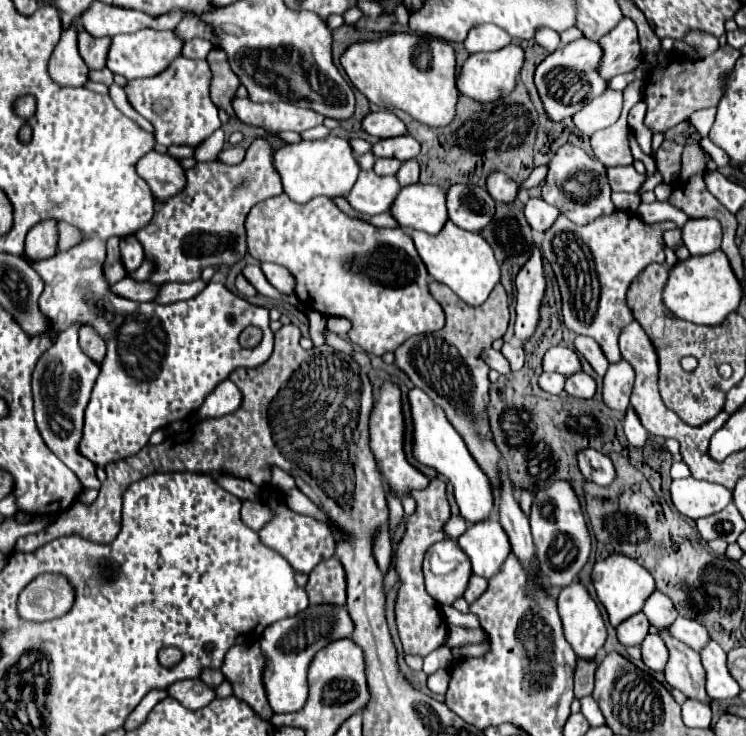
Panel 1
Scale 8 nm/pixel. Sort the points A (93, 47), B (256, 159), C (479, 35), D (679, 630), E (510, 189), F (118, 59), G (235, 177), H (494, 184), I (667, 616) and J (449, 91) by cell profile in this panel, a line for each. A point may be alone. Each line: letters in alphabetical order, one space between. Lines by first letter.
A
B G
C
D
E H
F
I
J

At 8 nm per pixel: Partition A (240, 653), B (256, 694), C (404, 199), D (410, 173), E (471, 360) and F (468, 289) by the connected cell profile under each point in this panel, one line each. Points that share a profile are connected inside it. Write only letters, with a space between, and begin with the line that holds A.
A B
C
D
E
F

